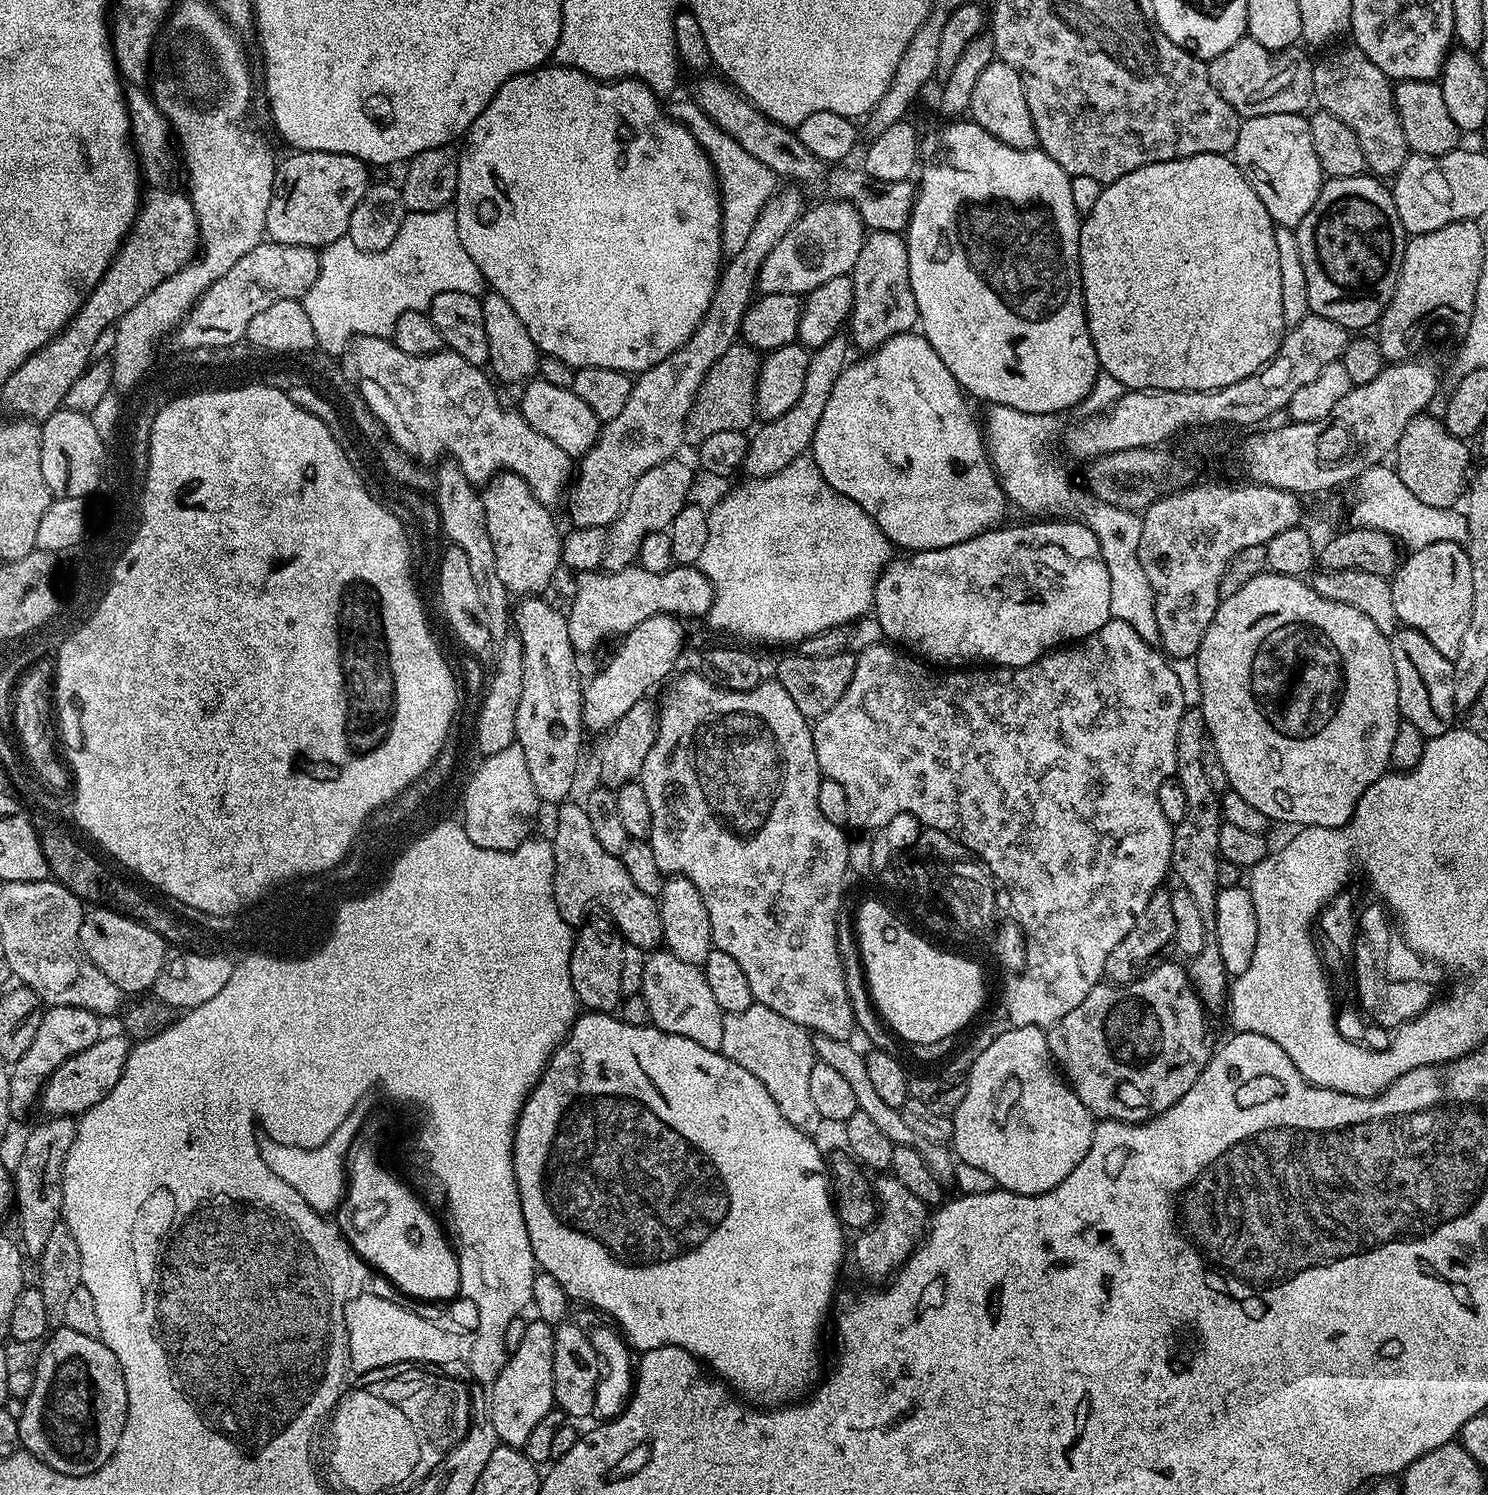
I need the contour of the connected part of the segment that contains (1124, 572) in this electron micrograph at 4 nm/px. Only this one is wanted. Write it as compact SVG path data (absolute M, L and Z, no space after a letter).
M1099 502L1084 508L1083 523L1095 534L1100 543L1102 558L1110 574L1110 610L1113 620L1121 620L1134 626L1136 633L1149 642L1159 641L1158 622L1154 618L1154 593L1150 578L1138 558L1138 542L1142 538L1142 519L1132 512L1123 512L1123 507Z

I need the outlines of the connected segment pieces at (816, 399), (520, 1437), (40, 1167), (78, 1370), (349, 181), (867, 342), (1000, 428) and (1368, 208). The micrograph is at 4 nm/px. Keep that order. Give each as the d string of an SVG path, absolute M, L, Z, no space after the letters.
M841 334L830 338L830 342L826 342L826 346L815 349L809 355L808 366L806 368L806 382L802 386L802 398L798 398L798 402L794 402L794 406L790 406L790 410L786 410L786 414L761 423L761 428L756 433L751 433L748 442L748 453L744 459L742 469L743 475L752 476L748 478L773 476L774 474L783 472L786 466L790 466L798 457L805 455L811 449L814 430L818 430L818 418L822 418L822 410L826 410L826 402L830 398L830 390L834 390L834 382L838 382L838 378L849 363L848 348L850 349L849 337Z
M539 1318L528 1320L526 1335L518 1350L510 1353L506 1366L490 1385L492 1392L492 1420L490 1426L498 1434L501 1445L523 1449L526 1438L542 1418L554 1408L554 1338L553 1325Z
M54 1116L28 1132L26 1148L22 1162L14 1171L14 1209L16 1220L20 1223L19 1243L29 1257L38 1258L42 1250L46 1250L46 1241L50 1238L50 1230L61 1223L62 1217L62 1174L66 1154L70 1154L70 1146L74 1146L77 1121L71 1116Z
M63 1326L57 1327L49 1335L42 1347L40 1357L34 1363L33 1389L22 1401L24 1409L18 1412L23 1451L64 1475L90 1475L97 1472L118 1450L118 1442L126 1426L128 1395L122 1366L118 1366L114 1350L106 1347L103 1340L90 1334L78 1334L78 1330Z
M293 151L292 156L281 159L276 165L274 188L270 194L270 206L266 209L266 236L271 243L306 246L323 250L327 244L345 239L350 226L350 214L354 206L366 194L370 186L368 180L369 165L350 154L337 152L302 152Z
M872 232L858 250L858 262L851 270L854 286L854 302L850 317L850 340L867 354L903 332L917 327L920 315L918 302L914 302L914 290L910 286L908 245L898 232Z
M1001 404L991 405L987 410L984 420L982 416L986 444L1005 497L1026 512L1060 512L1070 507L1072 480L1068 477L1068 468L1062 461L1055 460L1048 449L1056 436L1057 417L1030 414Z
M1371 174L1325 179L1314 206L1310 206L1306 218L1294 229L1302 270L1306 270L1306 294L1310 294L1311 311L1345 330L1368 330L1379 321L1394 294L1402 266L1406 233L1391 191L1380 184L1383 183Z

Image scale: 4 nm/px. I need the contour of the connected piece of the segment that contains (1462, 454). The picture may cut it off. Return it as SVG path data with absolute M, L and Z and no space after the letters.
M1428 415L1416 416L1406 426L1406 430L1402 430L1402 438L1398 438L1396 443L1394 467L1398 478L1406 482L1406 490L1410 490L1414 498L1426 502L1426 506L1451 508L1469 487L1468 463L1472 456L1468 453L1469 445L1446 430L1443 419L1436 417L1435 420Z

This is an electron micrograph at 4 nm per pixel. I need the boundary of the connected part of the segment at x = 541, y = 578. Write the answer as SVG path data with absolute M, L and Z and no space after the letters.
M498 472L487 484L483 485L480 492L480 501L486 510L486 526L490 534L490 542L494 542L494 558L498 566L498 578L502 578L502 586L506 586L509 593L520 598L532 598L540 592L552 580L556 571L561 571L562 561L560 558L560 546L562 543L562 532L556 529L552 521L549 505L538 502L526 486L522 478L513 472Z

